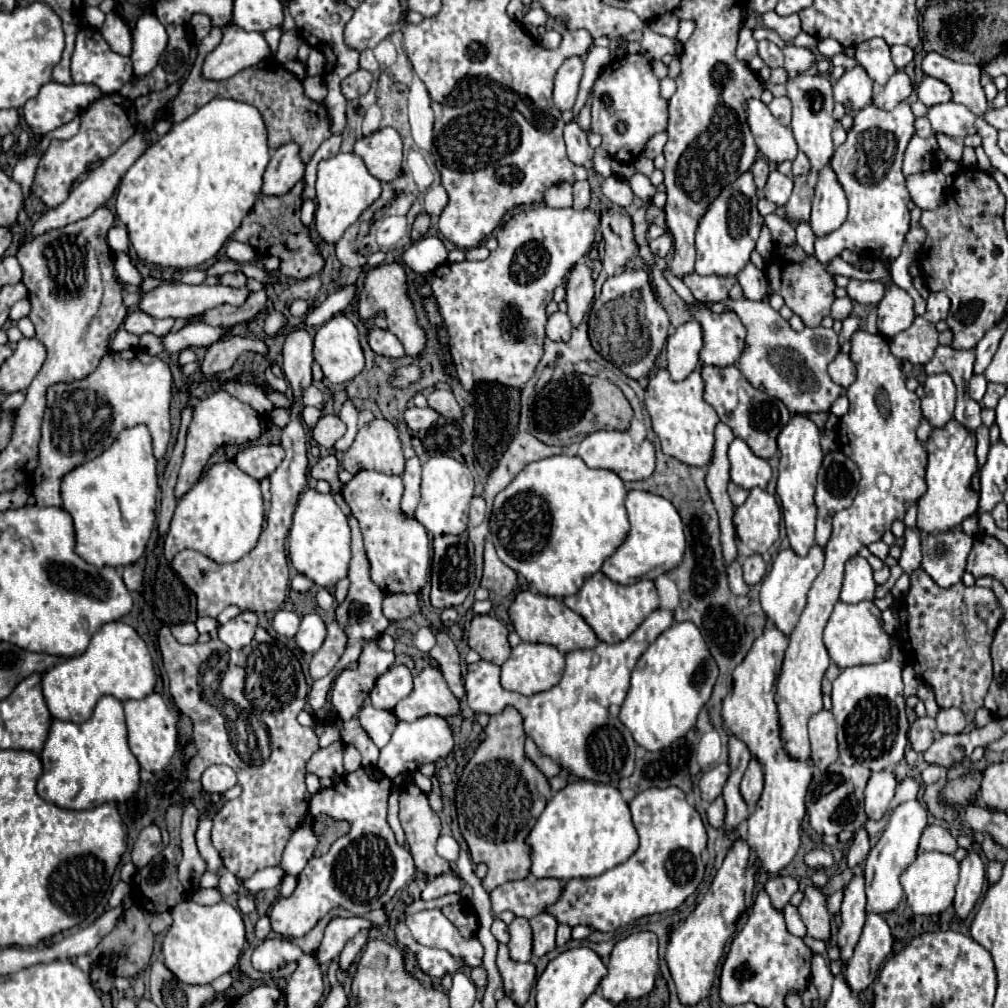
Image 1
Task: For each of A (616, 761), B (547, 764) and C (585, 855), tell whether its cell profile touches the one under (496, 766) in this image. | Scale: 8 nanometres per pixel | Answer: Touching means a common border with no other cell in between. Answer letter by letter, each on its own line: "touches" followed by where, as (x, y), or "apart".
A: touches (518, 712)
B: touches (531, 760)
C: touches (530, 831)

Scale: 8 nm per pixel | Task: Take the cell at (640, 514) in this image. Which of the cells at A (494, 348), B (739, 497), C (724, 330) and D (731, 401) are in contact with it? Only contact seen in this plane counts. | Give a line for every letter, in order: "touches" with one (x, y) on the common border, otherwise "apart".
A: apart
B: apart
C: apart
D: apart

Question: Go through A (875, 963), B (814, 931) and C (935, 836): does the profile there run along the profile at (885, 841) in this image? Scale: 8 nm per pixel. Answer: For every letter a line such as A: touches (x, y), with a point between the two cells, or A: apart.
A: touches (874, 913)
B: apart
C: touches (920, 836)

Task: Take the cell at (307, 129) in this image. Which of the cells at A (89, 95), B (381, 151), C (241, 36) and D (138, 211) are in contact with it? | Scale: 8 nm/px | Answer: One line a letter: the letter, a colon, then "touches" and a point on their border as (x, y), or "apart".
A: apart
B: apart
C: touches (233, 74)
D: touches (234, 100)

